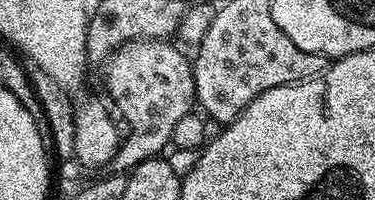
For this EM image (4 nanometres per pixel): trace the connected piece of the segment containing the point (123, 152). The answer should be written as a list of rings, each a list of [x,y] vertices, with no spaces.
[[[137,39],[123,45],[106,61],[105,86],[120,117],[127,119],[132,132],[109,161],[110,174],[125,174],[143,160],[156,158],[171,144],[172,131],[180,117],[189,114],[196,103],[190,59],[170,41]]]

